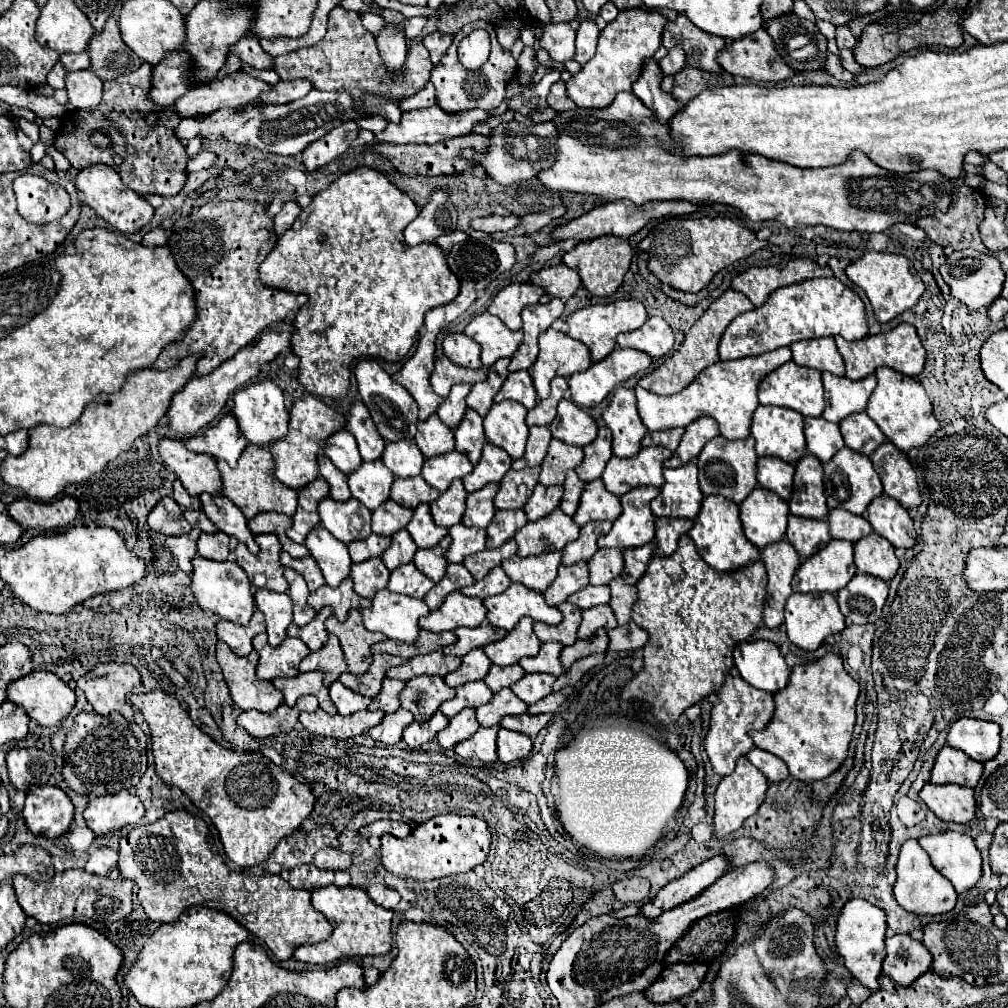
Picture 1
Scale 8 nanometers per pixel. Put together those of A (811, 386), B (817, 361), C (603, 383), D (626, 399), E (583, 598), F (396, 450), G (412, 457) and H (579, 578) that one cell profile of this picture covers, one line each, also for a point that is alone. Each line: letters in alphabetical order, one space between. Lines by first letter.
A
B
C
D
E
F G
H

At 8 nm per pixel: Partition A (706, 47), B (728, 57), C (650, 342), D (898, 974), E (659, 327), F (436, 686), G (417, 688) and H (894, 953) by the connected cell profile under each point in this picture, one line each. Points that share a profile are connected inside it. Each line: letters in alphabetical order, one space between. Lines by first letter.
A
B
C E
D H
F G

